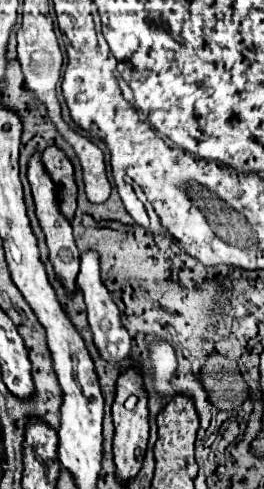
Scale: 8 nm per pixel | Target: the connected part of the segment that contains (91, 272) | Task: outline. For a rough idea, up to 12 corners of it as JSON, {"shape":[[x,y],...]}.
{"shape":[[98,251],[80,255],[76,283],[84,291],[102,359],[122,361],[128,331],[100,279]]}

